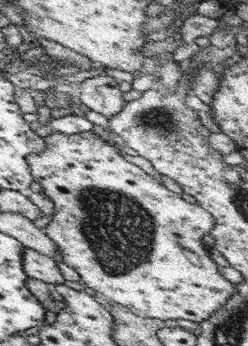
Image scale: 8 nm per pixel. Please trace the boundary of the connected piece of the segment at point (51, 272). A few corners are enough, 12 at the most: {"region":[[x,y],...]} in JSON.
{"region":[[24,248],[23,273],[47,285],[64,283],[50,256]]}

